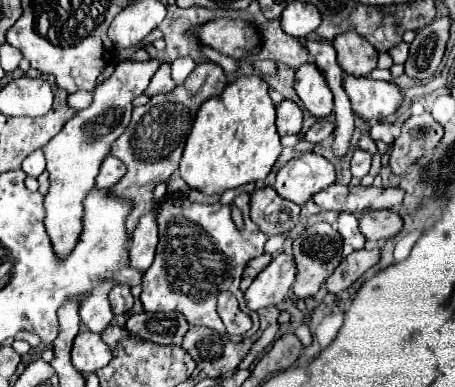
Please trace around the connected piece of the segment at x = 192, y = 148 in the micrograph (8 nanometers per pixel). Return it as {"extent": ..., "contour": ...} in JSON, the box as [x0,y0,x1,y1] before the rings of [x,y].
{"extent":[178,74,282,194],"contour":[[[254,74],[236,78],[226,84],[220,96],[200,106],[184,146],[178,174],[190,188],[206,194],[222,194],[228,188],[266,178],[282,152],[274,120],[276,110],[268,94],[268,84]]]}

